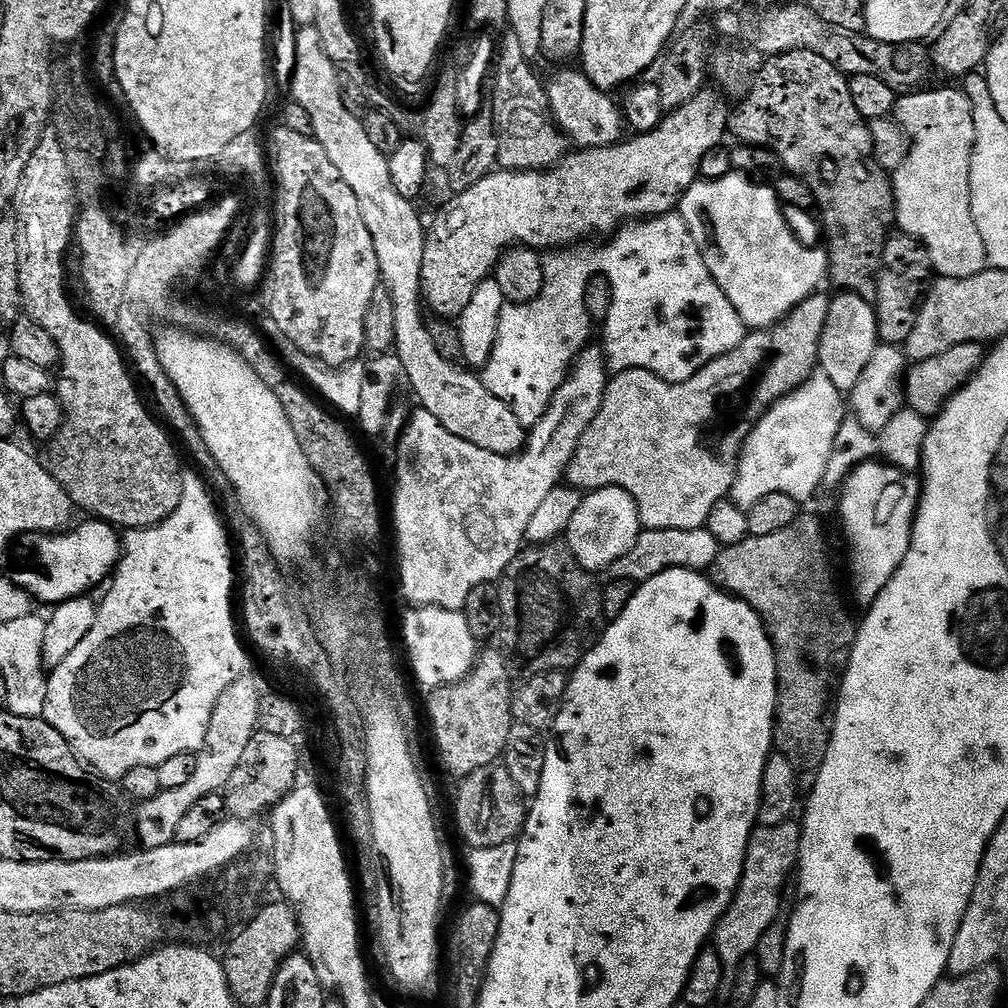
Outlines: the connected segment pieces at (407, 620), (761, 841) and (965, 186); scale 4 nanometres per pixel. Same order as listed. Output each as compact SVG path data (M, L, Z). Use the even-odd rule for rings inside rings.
M445 608L407 609L404 616L404 648L408 651L408 660L412 663L412 672L425 690L445 688L447 684L456 684L472 673L478 655L478 642L466 626L463 611L451 612Z
M789 822L773 828L760 826L753 832L736 897L728 913L716 925L714 933L714 947L722 958L725 973L736 973L740 964L755 953L758 942L770 926L781 919L780 903L784 900L784 887L791 876L793 879L798 868L801 831L799 823Z
M959 87L956 88L936 88L933 92L928 92L929 90L917 90L911 94L904 94L899 97L896 101L896 110L894 113L894 119L897 124L901 124L902 127L906 130L906 134L910 139L912 139L912 149L910 150L910 154L906 158L906 162L902 164L900 169L894 173L891 177L892 182L892 193L894 194L894 198L896 199L896 224L898 225L899 231L906 236L912 236L915 240L919 240L921 244L923 244L924 249L930 254L930 258L932 259L932 266L935 272L935 275L940 278L974 278L974 274L978 274L979 272L983 272L988 259L986 258L986 246L982 242L982 234L978 234L978 226L974 226L974 214L972 213L972 207L970 206L970 158L972 157L972 151L974 150L974 142L976 141L976 135L974 134L974 114L972 113L972 107L970 106L970 98L961 90Z

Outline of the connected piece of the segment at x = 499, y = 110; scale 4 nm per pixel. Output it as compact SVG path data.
M519 63L504 64L496 72L496 97L490 105L498 134L496 163L510 172L542 172L556 167L569 151L570 144L552 119L547 87L536 77L531 63Z

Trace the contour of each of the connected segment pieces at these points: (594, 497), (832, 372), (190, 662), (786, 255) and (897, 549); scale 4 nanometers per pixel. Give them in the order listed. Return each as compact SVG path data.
M597 488L581 499L578 514L570 518L566 544L576 561L589 570L611 569L618 558L625 556L640 536L642 525L634 498L621 488Z
M853 292L833 295L831 302L826 330L822 332L818 368L826 374L826 378L830 378L830 382L834 382L834 386L838 386L841 394L848 394L858 385L862 372L869 365L880 340L876 310L869 301Z
M199 475L184 476L184 493L170 518L152 528L134 528L125 531L122 536L122 551L116 571L110 577L107 585L108 593L104 601L99 601L96 610L96 621L90 626L90 634L78 642L77 648L62 662L62 666L51 669L46 690L46 706L43 719L48 721L58 734L66 737L72 745L73 752L89 769L95 770L101 777L109 781L119 781L130 770L138 766L164 766L167 760L175 756L184 756L187 752L199 753L206 742L206 730L210 726L210 714L214 714L214 706L218 706L218 698L232 683L241 679L248 668L248 656L240 645L241 633L238 630L238 620L232 617L232 548L228 545L228 532L216 513L217 505L206 487L205 481Z
M729 174L717 180L697 179L686 190L678 205L694 242L704 255L706 266L718 282L718 286L730 298L734 310L742 318L745 326L752 330L771 328L773 324L789 316L807 296L813 295L820 283L825 283L828 275L828 254L823 247L807 248L792 233L790 225L784 221L785 209L776 199L775 187L755 184L754 179L744 174Z
M869 462L858 465L839 489L840 524L844 527L844 536L848 539L848 548L852 551L852 588L856 591L856 600L863 606L871 606L882 594L893 574L902 566L910 550L912 528L916 524L916 511L920 509L922 484L911 472L904 472L892 464Z

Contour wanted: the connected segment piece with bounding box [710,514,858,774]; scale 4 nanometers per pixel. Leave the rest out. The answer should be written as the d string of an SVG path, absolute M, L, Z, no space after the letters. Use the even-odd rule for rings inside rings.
M804 514L790 526L786 526L786 530L778 530L778 534L749 536L748 539L729 548L721 547L719 554L716 555L716 560L712 563L710 579L717 588L727 592L729 596L734 596L737 600L744 600L750 605L760 616L760 621L763 622L764 629L772 640L772 649L776 652L776 735L774 744L779 755L787 758L796 767L797 773L815 774L819 772L826 756L826 750L832 741L832 727L836 721L835 702L840 690L841 679L848 670L848 659L852 653L852 647L856 645L858 631L857 621L855 619L852 621L852 616L848 613L848 608L844 605L839 590L836 589L836 576L832 573L832 560L828 557L828 540L824 537L823 526L814 517Z

